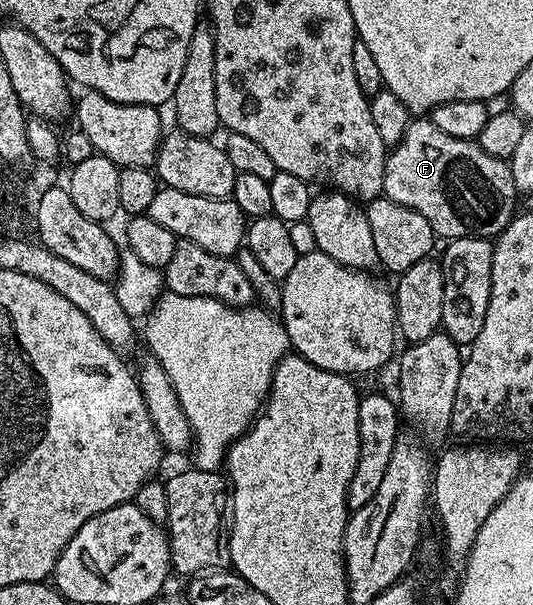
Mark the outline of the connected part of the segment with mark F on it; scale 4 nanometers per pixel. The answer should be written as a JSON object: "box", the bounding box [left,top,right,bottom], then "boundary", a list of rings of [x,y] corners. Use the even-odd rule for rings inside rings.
{"box":[383,117,517,241],"boundary":[[[427,117],[412,118],[409,129],[405,129],[405,137],[401,137],[398,145],[388,150],[383,195],[397,201],[397,205],[405,205],[421,213],[421,217],[429,221],[436,236],[443,241],[461,237],[497,237],[511,223],[517,211],[517,192],[508,160],[485,153],[485,149],[481,149],[474,139],[449,137],[449,133],[441,133],[441,129],[437,129],[437,125],[433,125]]]}

